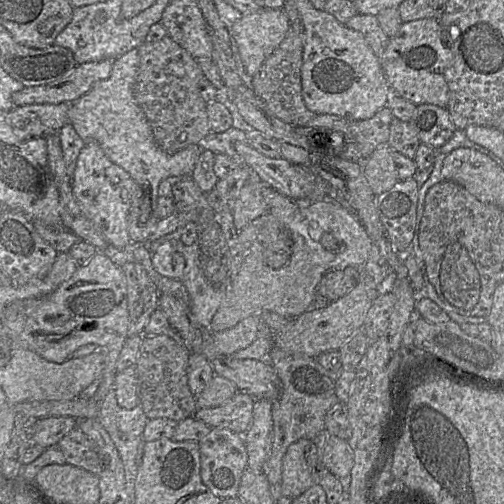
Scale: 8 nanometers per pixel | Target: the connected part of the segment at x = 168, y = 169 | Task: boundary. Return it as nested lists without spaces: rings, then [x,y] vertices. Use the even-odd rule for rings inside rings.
[[[132,49],[116,58],[108,79],[96,82],[76,101],[70,103],[69,122],[85,143],[97,142],[105,155],[124,169],[135,183],[135,195],[128,216],[130,242],[147,243],[154,233],[157,215],[158,187],[170,176],[188,176],[193,173],[202,148],[191,144],[168,154],[156,144],[149,122],[134,98],[133,87],[139,68],[139,53]]]

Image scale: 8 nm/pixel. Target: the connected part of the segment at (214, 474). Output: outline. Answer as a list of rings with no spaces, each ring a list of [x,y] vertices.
[[[211,428],[210,432],[198,444],[202,483],[214,496],[220,499],[238,497],[240,480],[248,466],[244,436],[228,429]]]

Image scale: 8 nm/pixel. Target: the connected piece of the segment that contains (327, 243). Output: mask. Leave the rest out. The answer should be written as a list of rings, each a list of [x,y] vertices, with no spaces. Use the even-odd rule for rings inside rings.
[[[269,185],[262,188],[262,195],[268,205],[268,213],[275,216],[292,234],[293,249],[290,260],[285,266],[275,270],[265,263],[260,245],[247,248],[236,275],[231,277],[227,274],[225,298],[212,319],[212,332],[228,330],[250,315],[263,312],[275,312],[294,319],[312,309],[315,294],[326,273],[349,266],[361,268],[368,259],[371,240],[358,217],[346,205],[335,199],[324,199],[313,202],[308,207],[300,207],[294,200],[280,194]]]

